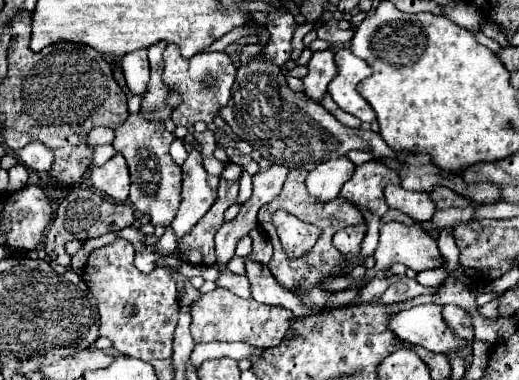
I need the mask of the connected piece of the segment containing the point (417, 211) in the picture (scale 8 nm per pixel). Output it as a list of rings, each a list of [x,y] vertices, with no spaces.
[[[388,185],[384,189],[384,197],[386,197],[386,203],[390,209],[398,209],[398,211],[406,213],[416,223],[428,221],[436,211],[436,205],[428,193],[406,191],[400,185]]]

